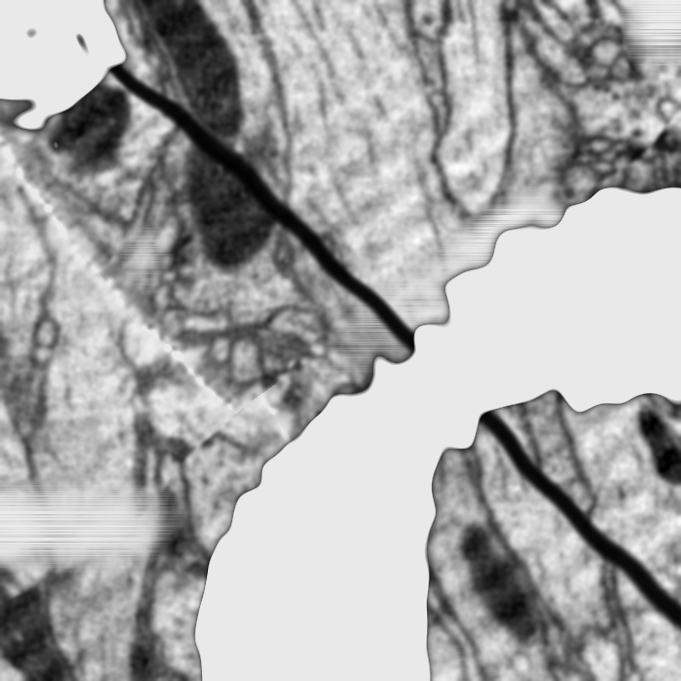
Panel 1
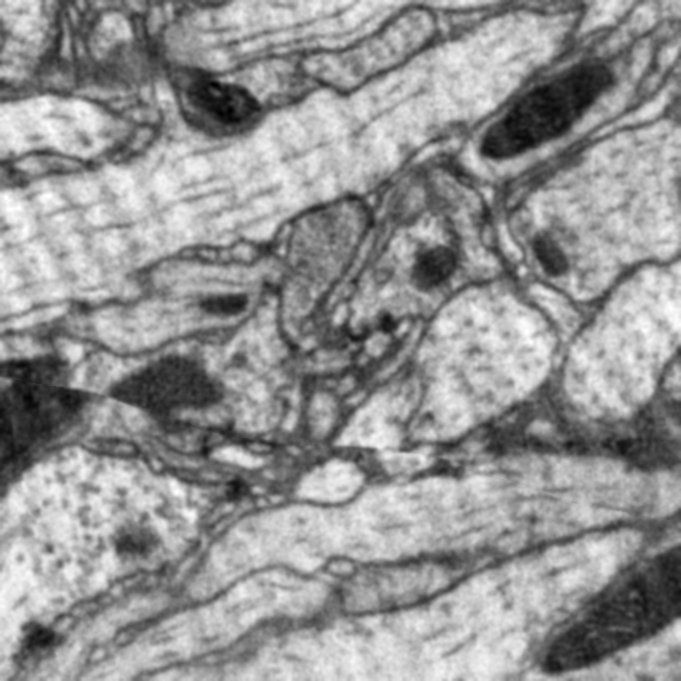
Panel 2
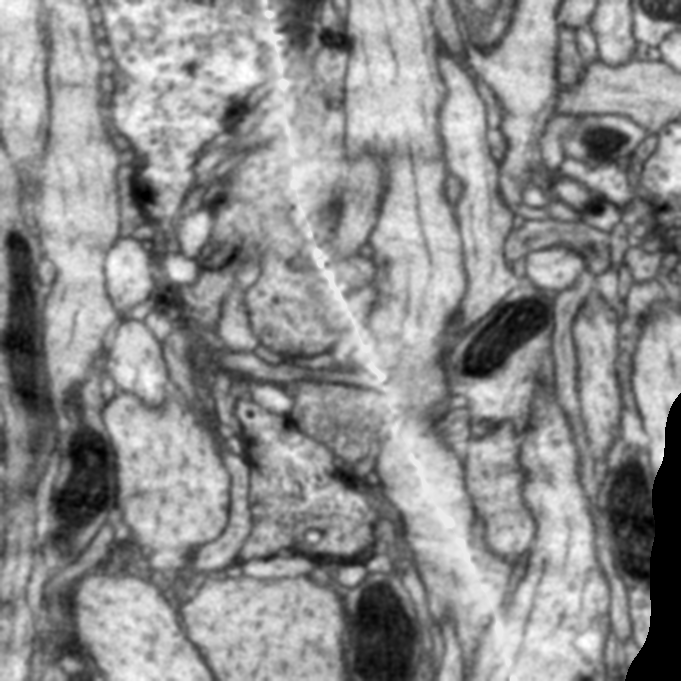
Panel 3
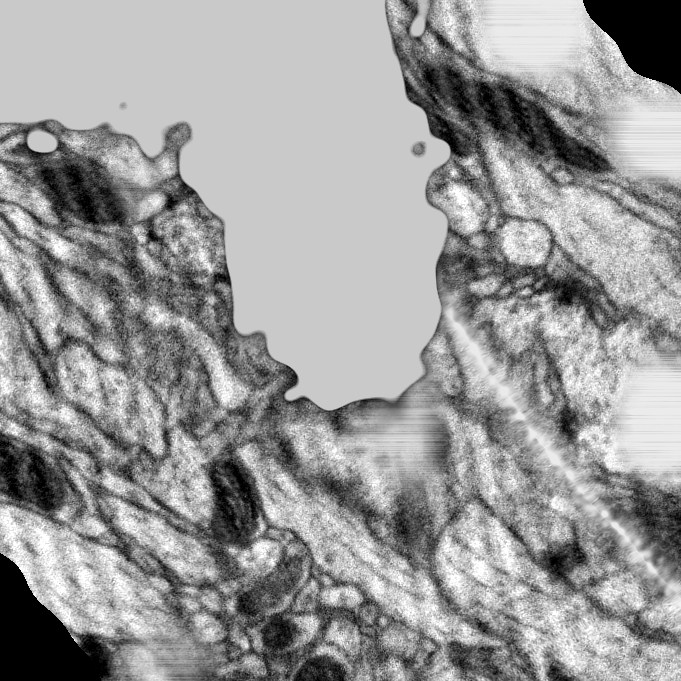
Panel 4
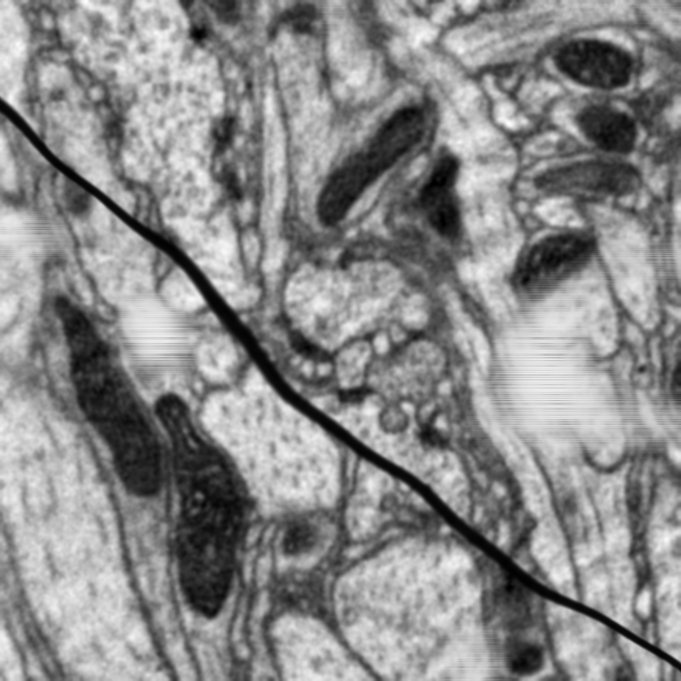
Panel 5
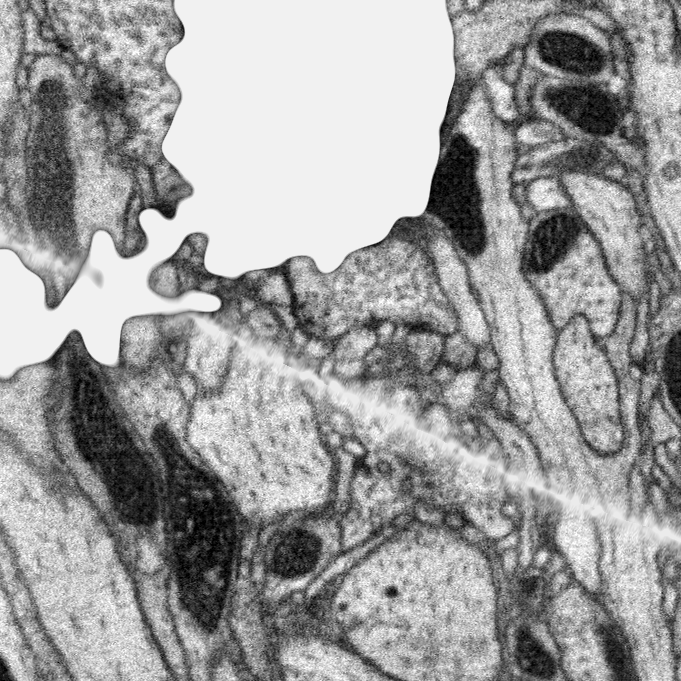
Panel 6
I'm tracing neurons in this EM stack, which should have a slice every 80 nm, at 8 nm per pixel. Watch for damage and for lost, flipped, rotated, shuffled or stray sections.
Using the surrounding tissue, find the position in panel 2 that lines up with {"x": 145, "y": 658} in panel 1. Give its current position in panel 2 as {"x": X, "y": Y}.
{"x": 648, "y": 440}

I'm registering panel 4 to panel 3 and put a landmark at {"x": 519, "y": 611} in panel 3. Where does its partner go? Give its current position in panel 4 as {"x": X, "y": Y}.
{"x": 5, "y": 309}

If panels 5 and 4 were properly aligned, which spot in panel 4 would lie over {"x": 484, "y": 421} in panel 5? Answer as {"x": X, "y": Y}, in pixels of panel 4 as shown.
{"x": 194, "y": 323}

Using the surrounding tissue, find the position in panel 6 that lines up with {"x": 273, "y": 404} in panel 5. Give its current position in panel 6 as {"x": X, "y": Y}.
{"x": 262, "y": 417}

